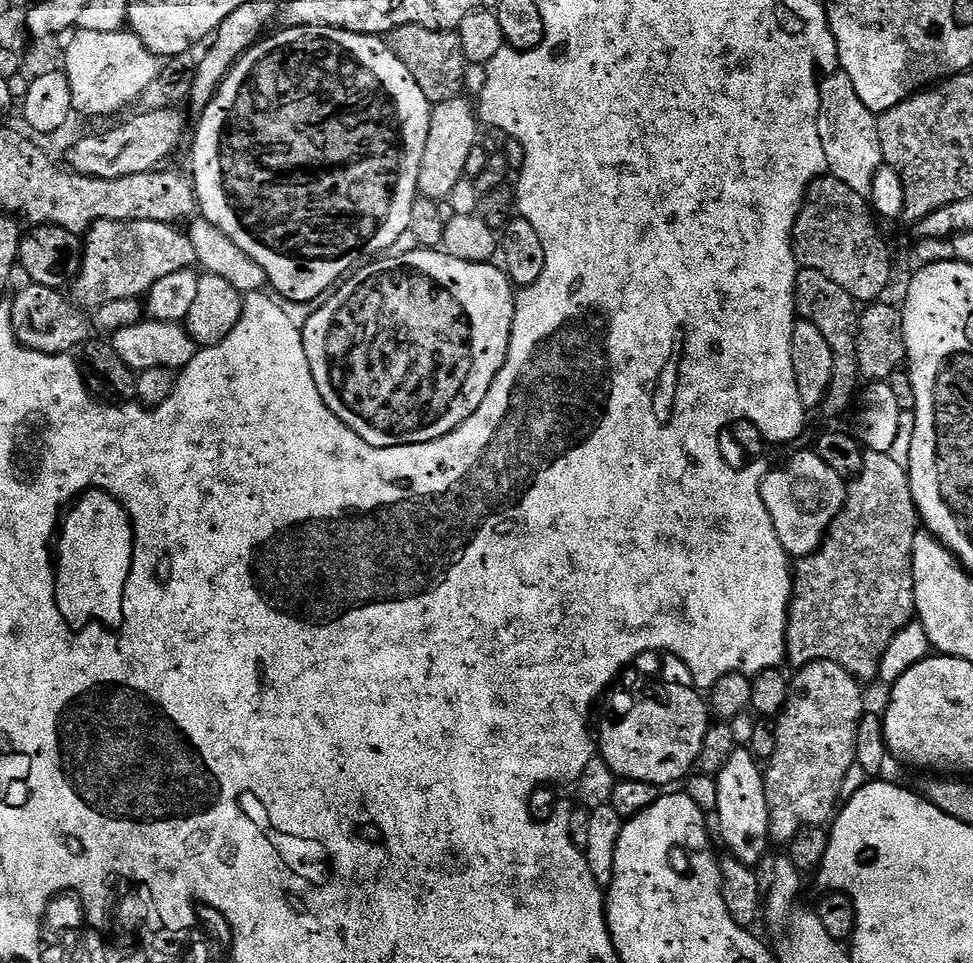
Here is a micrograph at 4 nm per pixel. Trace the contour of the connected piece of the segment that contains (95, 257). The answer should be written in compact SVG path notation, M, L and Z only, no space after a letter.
M99 220L88 229L83 246L84 261L74 281L74 299L85 310L95 310L118 299L143 297L166 274L196 264L191 238L179 227L162 222Z

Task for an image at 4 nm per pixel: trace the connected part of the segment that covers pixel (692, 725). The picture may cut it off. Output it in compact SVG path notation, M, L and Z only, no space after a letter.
M625 671L611 689L612 705L608 708L608 717L600 724L600 736L598 732L599 755L620 780L650 782L657 786L676 784L688 771L691 773L695 769L702 754L702 742L706 742L706 734L710 727L709 705L705 697L703 700L700 697L703 695L687 683L663 684L660 680L647 680L632 671Z

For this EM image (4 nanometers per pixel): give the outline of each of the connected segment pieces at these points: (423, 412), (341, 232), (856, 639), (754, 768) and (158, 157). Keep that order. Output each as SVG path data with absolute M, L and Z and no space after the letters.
M432 250L417 251L414 259L416 259L416 268L420 272L388 272L377 284L372 284L365 290L364 297L357 304L342 309L333 320L331 306L321 303L319 305L321 308L302 324L306 358L310 362L310 370L314 374L318 394L322 394L326 406L330 406L330 410L334 410L334 414L346 427L354 430L354 434L358 434L358 438L362 438L375 448L425 444L450 434L462 422L466 422L466 418L470 418L470 414L474 414L474 410L478 410L478 406L482 406L482 398L486 398L486 394L490 390L494 378L502 370L510 350L510 334L516 313L516 292L503 267L492 262L487 264L462 262L458 258L437 254Z
M326 26L286 28L277 33L277 36L269 35L253 44L237 60L216 91L210 106L199 113L200 125L192 140L190 179L196 189L199 215L218 226L218 230L222 230L230 242L237 244L244 253L250 254L250 258L254 258L254 262L258 262L258 266L262 266L271 291L281 301L289 305L308 304L311 300L319 301L319 296L330 291L355 264L379 252L387 253L398 242L398 238L409 231L410 210L418 199L418 170L422 166L422 150L426 150L426 138L430 134L433 105L428 103L426 94L422 94L418 82L414 82L414 74L410 74L410 70L398 62L398 58L379 36L363 36L357 32L347 32L345 28Z
M865 451L862 470L857 476L851 477L847 485L848 496L844 499L844 508L834 518L834 522L828 527L828 534L815 552L808 556L799 557L794 564L792 578L792 600L788 604L788 625L786 626L786 638L784 639L784 651L787 663L793 664L793 669L805 668L819 660L829 660L838 666L842 666L850 675L855 676L861 682L876 680L880 675L880 663L884 660L886 650L890 642L901 632L907 624L913 623L916 603L914 602L914 578L912 577L912 543L918 531L918 513L916 503L912 497L912 487L908 481L908 470L898 466L893 458L886 453Z
M737 746L730 754L726 766L722 766L716 784L716 820L720 823L720 836L727 851L736 859L749 866L756 863L768 852L770 837L770 810L766 802L764 772L755 756L747 747Z
M172 106L156 108L153 112L140 112L117 128L84 136L72 144L68 152L67 167L90 178L126 178L130 174L154 172L167 156L176 152L184 138L184 116Z

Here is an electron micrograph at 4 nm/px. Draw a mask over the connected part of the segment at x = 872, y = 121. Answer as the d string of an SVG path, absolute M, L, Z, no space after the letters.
M843 70L827 73L820 81L820 109L818 110L818 138L826 150L828 172L850 186L859 196L871 197L874 174L885 167L882 142L878 142L877 113L871 112L858 98L854 82Z

